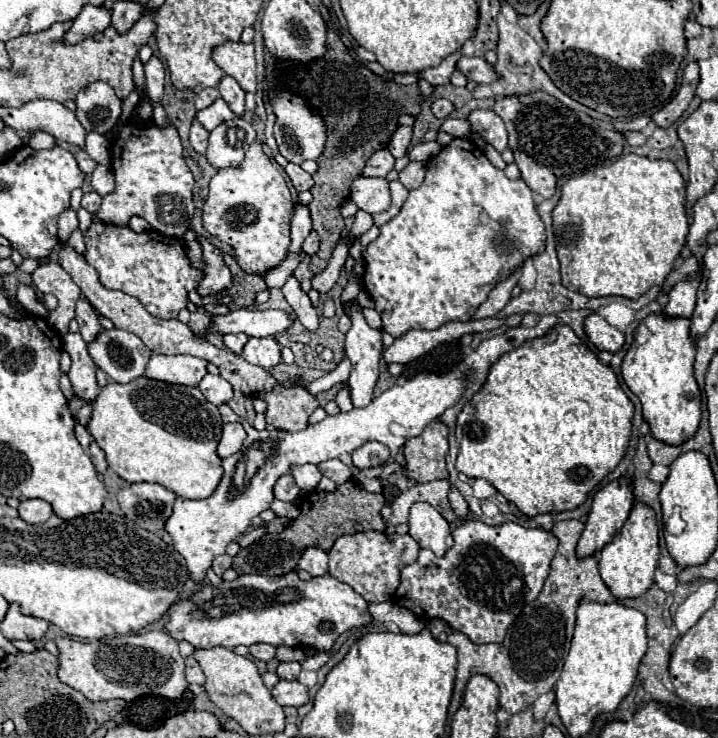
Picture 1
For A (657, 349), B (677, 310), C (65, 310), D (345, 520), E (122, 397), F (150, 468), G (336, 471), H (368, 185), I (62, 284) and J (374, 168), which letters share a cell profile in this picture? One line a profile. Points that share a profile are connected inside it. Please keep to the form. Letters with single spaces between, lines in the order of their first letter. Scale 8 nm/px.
A
B
C I
D
E F
G
H
J

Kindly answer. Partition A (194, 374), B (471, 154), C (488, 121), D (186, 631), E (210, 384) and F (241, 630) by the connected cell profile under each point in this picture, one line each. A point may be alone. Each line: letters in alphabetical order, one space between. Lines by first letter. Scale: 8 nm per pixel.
A
B
C
D F
E

